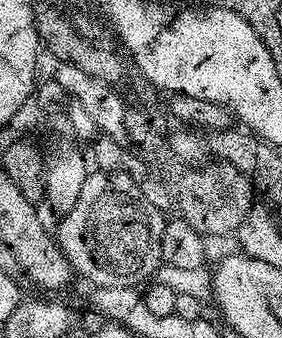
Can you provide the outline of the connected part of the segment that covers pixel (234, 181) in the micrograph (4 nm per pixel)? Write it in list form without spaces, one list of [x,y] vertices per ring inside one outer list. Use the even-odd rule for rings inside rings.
[[[208,160],[185,170],[188,171],[180,178],[180,194],[178,190],[179,217],[185,218],[197,232],[205,236],[235,235],[254,204],[254,187],[251,179],[232,163],[219,160]]]

